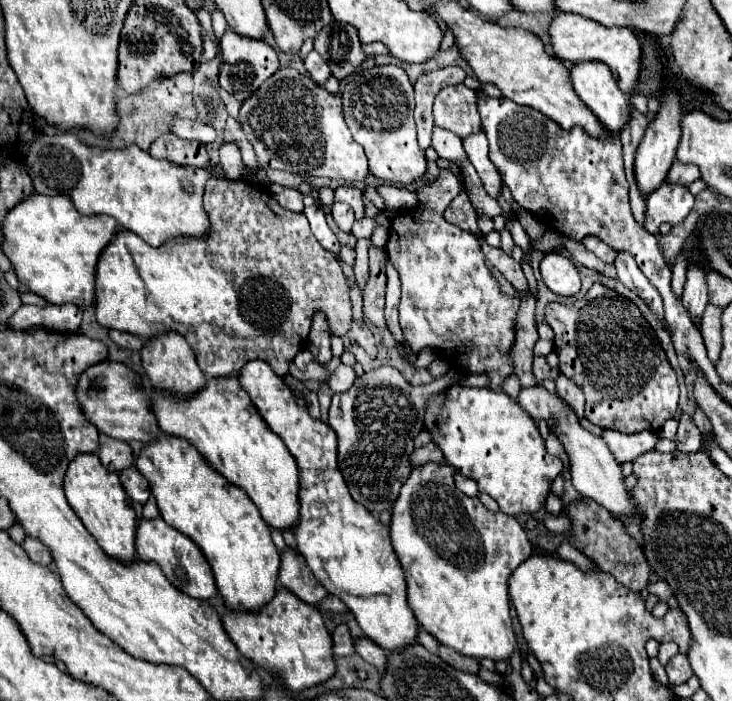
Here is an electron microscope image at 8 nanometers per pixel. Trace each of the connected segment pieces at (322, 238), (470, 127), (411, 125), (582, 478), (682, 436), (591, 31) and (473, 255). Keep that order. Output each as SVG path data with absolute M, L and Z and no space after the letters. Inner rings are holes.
M313 204L313 206L305 208L303 214L307 216L307 220L309 220L309 224L311 224L311 230L313 230L315 238L319 240L319 244L321 244L323 248L327 248L329 252L333 252L335 256L339 256L341 244L339 244L339 240L335 238L335 234L331 232L331 228L327 226L327 220L325 220L325 214L323 214L321 206Z
M465 84L445 86L433 106L435 126L451 130L461 140L481 132L481 118L475 106L475 90Z
M373 66L353 74L341 92L341 100L345 122L355 142L363 146L373 176L395 184L411 184L415 178L423 176L427 160L415 136L413 84L401 66Z
M533 386L533 388L523 388L519 392L517 404L533 418L533 420L545 420L551 434L561 442L561 446L565 448L565 454L569 456L569 472L571 472L571 482L575 486L575 490L585 496L591 498L595 502L599 502L603 508L607 508L609 512L617 514L625 526L627 532L641 544L641 534L637 528L637 518L633 512L633 502L631 502L631 494L623 484L623 474L621 474L621 466L619 462L613 458L613 454L609 452L609 448L605 446L605 442L583 430L579 426L579 420L575 416L575 412L565 404L565 400L561 400L557 394L547 392L543 386Z
M681 414L679 430L675 436L677 450L679 452L695 452L695 450L699 450L699 442L701 442L701 432L697 430L697 426L693 424L693 420L687 414Z
M559 12L559 16L555 16L549 26L549 36L551 36L553 50L559 58L569 60L571 64L585 62L585 60L603 62L611 68L615 80L619 82L619 88L625 94L631 96L635 92L635 86L639 82L639 70L641 70L641 44L631 28L607 28L579 14Z
M443 168L435 182L421 186L415 190L417 204L413 210L409 210L411 226L401 228L395 236L395 228L389 230L389 242L385 244L387 256L391 264L397 268L401 276L401 302L399 302L399 324L403 330L403 336L413 352L419 348L435 348L441 356L453 362L453 366L475 374L475 372L487 372L491 378L489 388L499 390L503 378L513 374L509 348L513 344L513 322L517 312L517 298L515 296L503 296L499 292L499 284L491 276L483 250L481 250L481 238L473 232L455 228L443 218L443 212L453 202L455 196L463 192L461 174L457 174L451 168Z

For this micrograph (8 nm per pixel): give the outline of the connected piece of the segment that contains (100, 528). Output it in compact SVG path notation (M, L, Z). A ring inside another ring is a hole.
M81 454L71 460L65 472L65 496L81 518L83 526L95 536L97 544L117 560L133 560L135 556L135 512L115 472L107 472L97 454Z

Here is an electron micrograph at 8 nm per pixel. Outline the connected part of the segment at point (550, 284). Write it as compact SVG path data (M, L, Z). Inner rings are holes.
M555 252L545 254L545 258L539 264L539 272L545 286L555 294L575 296L581 288L581 280L575 264L571 262L571 258L563 254L555 254Z

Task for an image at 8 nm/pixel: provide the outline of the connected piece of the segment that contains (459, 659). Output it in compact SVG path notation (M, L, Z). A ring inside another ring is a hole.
M443 644L439 646L441 650L441 658L447 662L447 664L451 664L453 668L457 668L457 670L463 670L463 672L473 672L473 674L477 674L477 670L479 670L479 662L475 660L475 658L467 658L467 656L461 656L459 652L453 652L451 648L445 648Z

